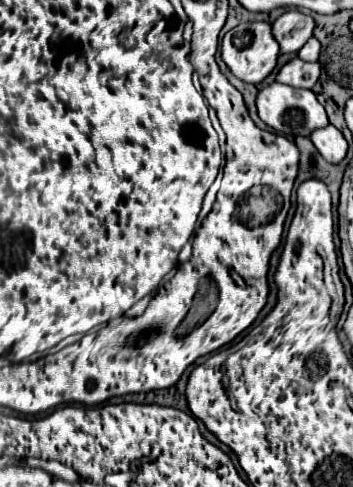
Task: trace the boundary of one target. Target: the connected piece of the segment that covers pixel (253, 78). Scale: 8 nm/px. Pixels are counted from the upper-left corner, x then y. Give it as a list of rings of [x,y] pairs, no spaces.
[[[247,22],[231,28],[221,42],[221,58],[229,66],[229,70],[243,82],[261,84],[277,66],[279,44],[271,34],[269,22]]]

